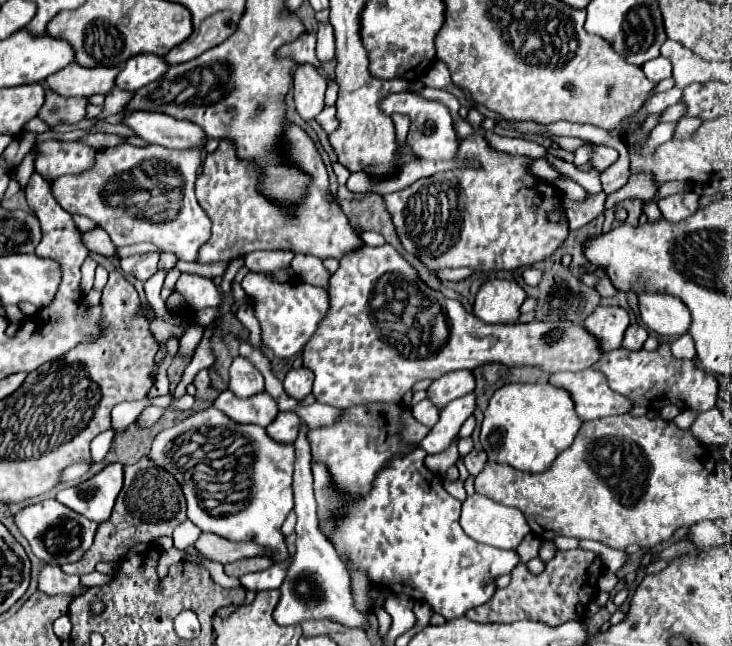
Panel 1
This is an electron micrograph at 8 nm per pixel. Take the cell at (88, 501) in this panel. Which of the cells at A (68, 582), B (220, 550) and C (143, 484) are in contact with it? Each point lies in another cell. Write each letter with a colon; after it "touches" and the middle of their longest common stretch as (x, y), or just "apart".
A: apart
B: apart
C: touches (116, 498)

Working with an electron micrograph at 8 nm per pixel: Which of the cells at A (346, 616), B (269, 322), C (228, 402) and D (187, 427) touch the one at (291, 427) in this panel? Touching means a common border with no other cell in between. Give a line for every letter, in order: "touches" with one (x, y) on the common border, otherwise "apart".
A: touches (298, 433)
B: apart
C: touches (273, 419)
D: touches (274, 439)

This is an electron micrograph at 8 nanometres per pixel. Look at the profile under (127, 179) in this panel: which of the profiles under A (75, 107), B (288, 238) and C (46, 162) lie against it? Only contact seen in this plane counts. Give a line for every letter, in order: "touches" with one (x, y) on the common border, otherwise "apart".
A: apart
B: touches (204, 211)
C: touches (80, 172)

